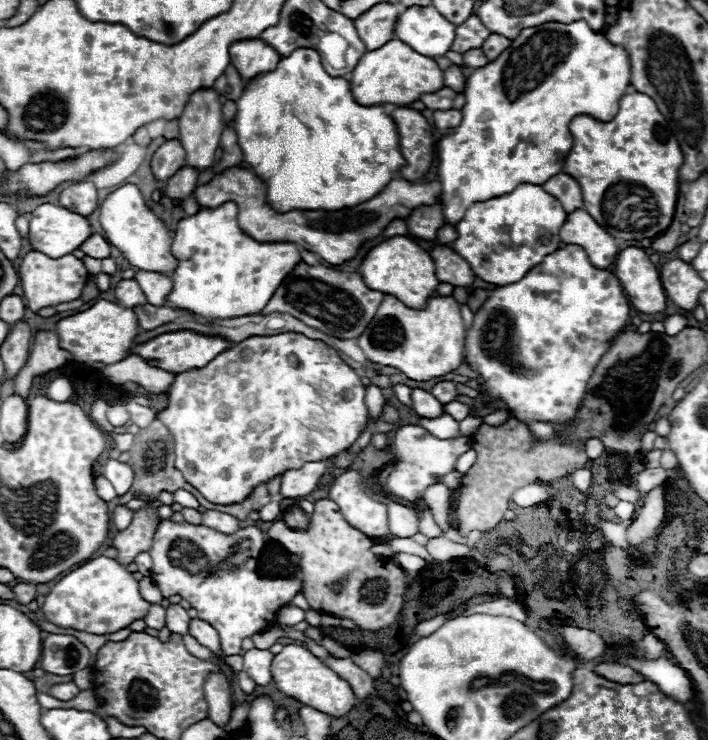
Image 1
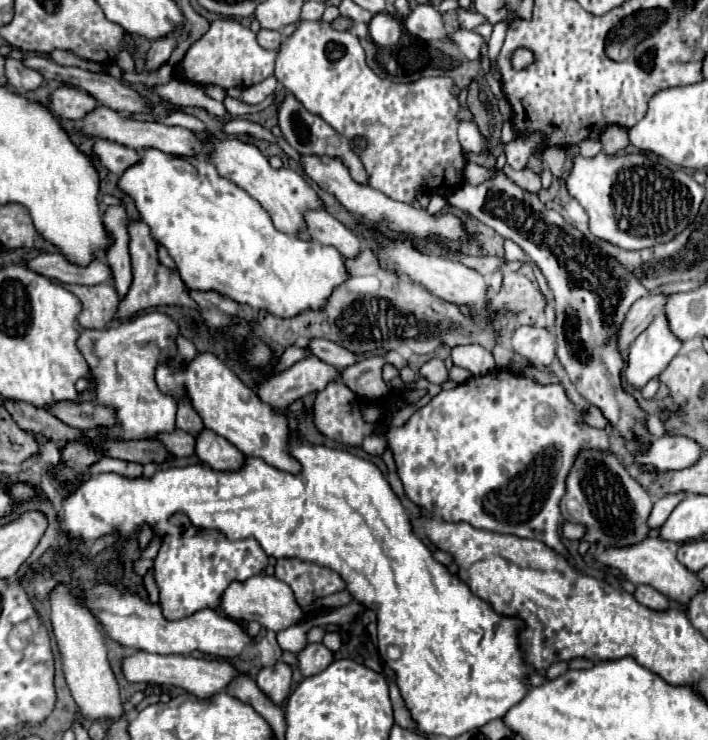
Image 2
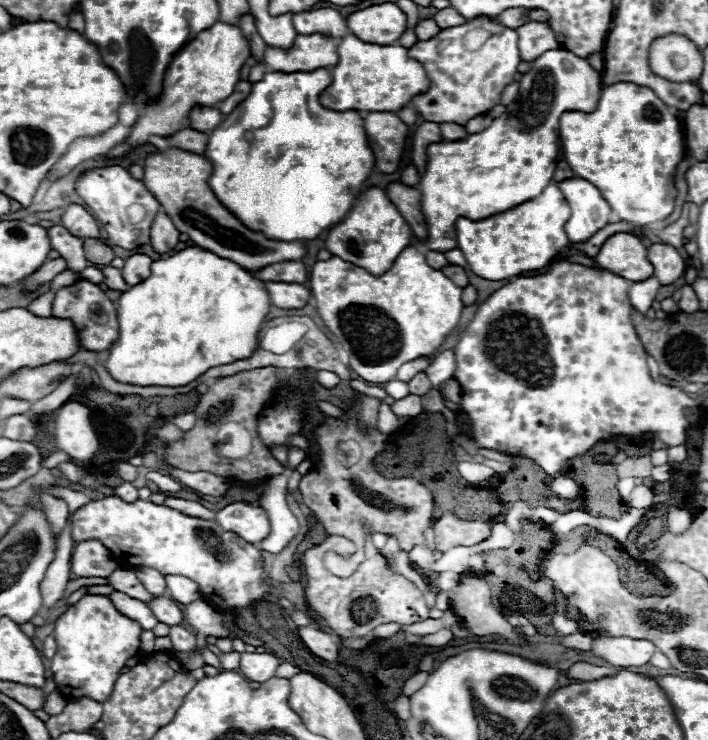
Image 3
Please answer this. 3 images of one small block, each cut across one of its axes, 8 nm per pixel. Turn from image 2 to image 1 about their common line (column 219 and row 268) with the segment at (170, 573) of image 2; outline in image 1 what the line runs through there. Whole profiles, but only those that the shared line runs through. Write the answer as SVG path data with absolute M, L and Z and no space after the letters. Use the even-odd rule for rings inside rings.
M568 244L564 248L558 248L556 252L548 254L544 258L542 264L534 266L522 280L508 284L508 286L500 286L496 290L492 290L492 296L488 296L488 300L482 304L482 308L474 314L472 326L466 330L466 354L464 354L464 362L478 372L478 376L482 380L482 394L484 394L484 402L502 402L506 404L506 410L518 418L520 422L552 422L552 424L560 424L564 426L566 422L570 422L570 418L574 418L574 414L578 412L578 406L584 402L586 398L586 386L590 382L590 374L594 374L594 366L598 366L598 362L602 360L602 354L606 354L606 350L610 350L610 346L616 340L616 334L630 324L630 300L626 298L626 292L622 290L618 278L614 276L612 270L602 270L596 268L590 258L586 258L586 252L580 246Z

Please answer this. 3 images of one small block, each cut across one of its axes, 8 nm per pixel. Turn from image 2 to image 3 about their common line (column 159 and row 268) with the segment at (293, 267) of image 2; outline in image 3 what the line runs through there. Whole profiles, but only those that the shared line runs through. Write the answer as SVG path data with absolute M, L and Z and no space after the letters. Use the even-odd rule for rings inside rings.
M180 250L170 258L152 262L150 276L138 286L122 292L118 298L118 338L110 346L104 366L108 374L122 384L170 388L186 386L214 366L224 366L226 362L234 362L234 358L248 358L254 354L258 330L268 310L270 296L264 284L250 276L250 272L208 250Z

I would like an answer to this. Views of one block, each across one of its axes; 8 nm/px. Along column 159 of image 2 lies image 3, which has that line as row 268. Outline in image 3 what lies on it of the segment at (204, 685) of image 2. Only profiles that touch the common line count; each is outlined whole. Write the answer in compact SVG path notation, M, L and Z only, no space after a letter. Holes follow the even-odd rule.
M662 242L650 244L648 260L654 266L654 278L658 278L662 286L676 282L684 272L684 260L670 244L662 244Z

